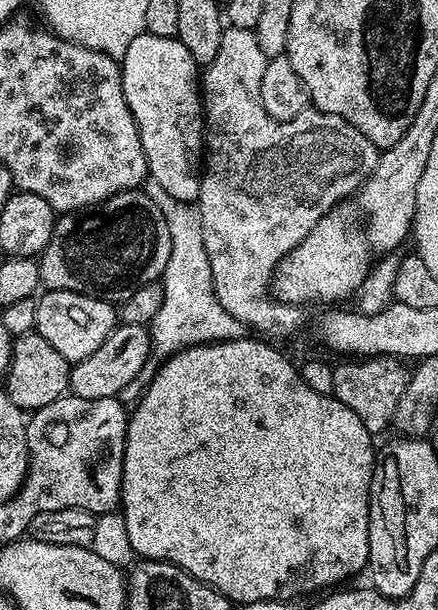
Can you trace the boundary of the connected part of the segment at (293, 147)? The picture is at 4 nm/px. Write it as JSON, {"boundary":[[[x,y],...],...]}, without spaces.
{"boundary":[[[226,26],[223,37],[219,41],[219,53],[215,53],[215,61],[204,64],[203,74],[199,79],[203,96],[203,170],[201,188],[195,203],[201,209],[203,249],[207,249],[207,261],[211,261],[211,281],[215,297],[219,297],[219,305],[223,305],[223,309],[227,309],[227,313],[231,313],[231,317],[235,317],[235,321],[245,324],[246,328],[253,330],[254,327],[255,330],[262,331],[262,333],[257,333],[265,337],[278,335],[279,338],[285,339],[288,335],[295,334],[304,325],[305,315],[301,312],[304,310],[300,306],[282,303],[280,299],[271,294],[273,270],[279,265],[279,261],[283,261],[283,257],[287,253],[291,253],[291,249],[295,249],[295,245],[299,245],[299,241],[303,241],[303,237],[307,237],[307,233],[311,233],[311,229],[315,229],[315,225],[319,225],[323,216],[328,215],[334,207],[344,204],[348,200],[345,199],[348,195],[349,198],[356,196],[363,184],[371,177],[371,173],[377,168],[379,148],[371,141],[367,141],[367,137],[363,137],[363,133],[359,133],[359,129],[355,129],[355,125],[351,125],[351,121],[343,121],[343,117],[335,117],[335,113],[306,109],[301,115],[287,121],[275,120],[269,116],[260,100],[260,82],[263,81],[263,69],[266,62],[263,49],[259,49],[256,30],[248,31],[247,29]]]}

